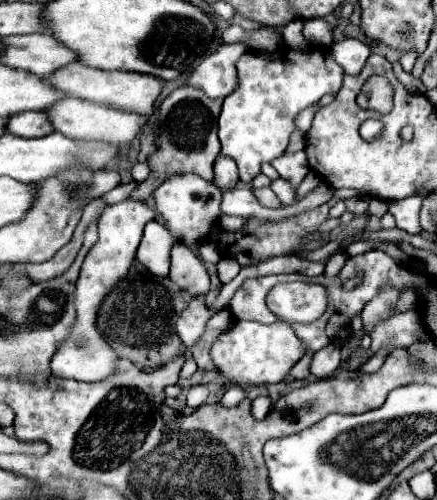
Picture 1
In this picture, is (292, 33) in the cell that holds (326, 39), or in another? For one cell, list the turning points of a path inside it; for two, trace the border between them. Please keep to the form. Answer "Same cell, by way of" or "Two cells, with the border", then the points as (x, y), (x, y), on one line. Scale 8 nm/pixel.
Two cells, with the border (303, 20), (303, 35), (306, 37), (306, 40), (309, 42), (309, 45)

